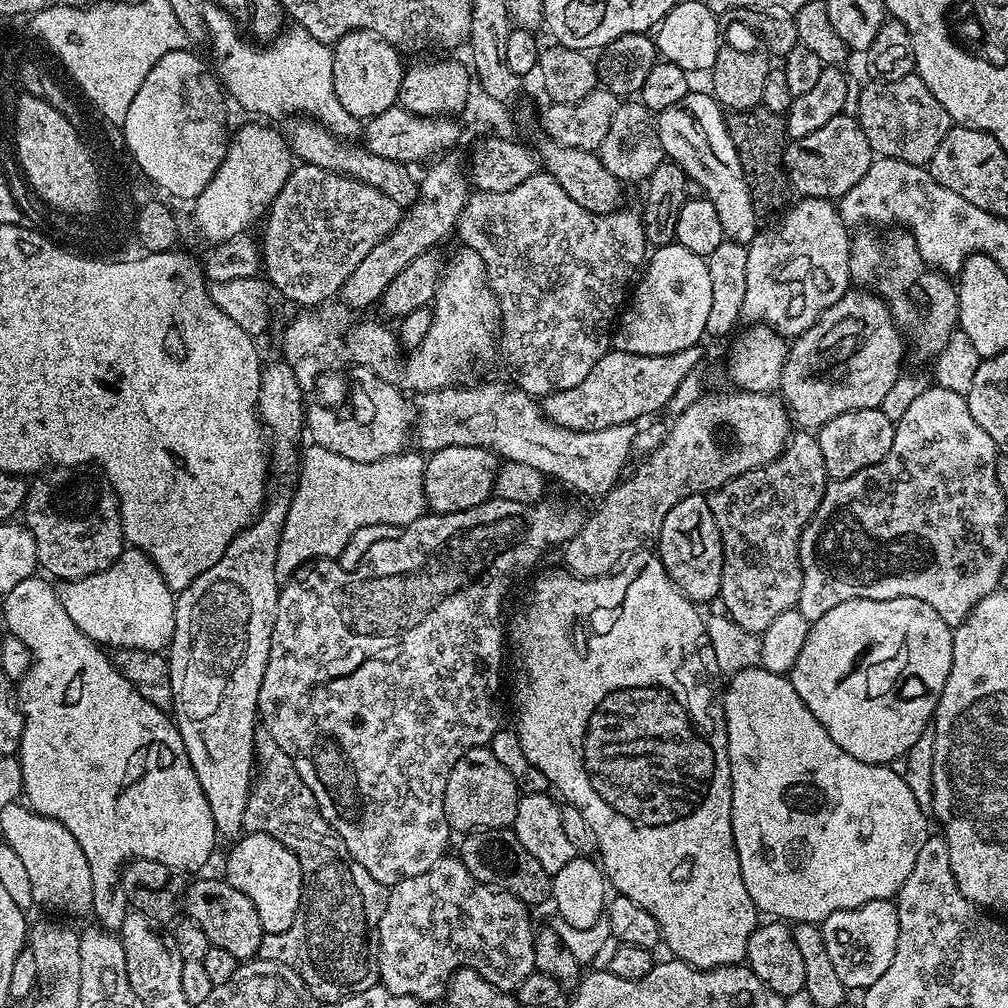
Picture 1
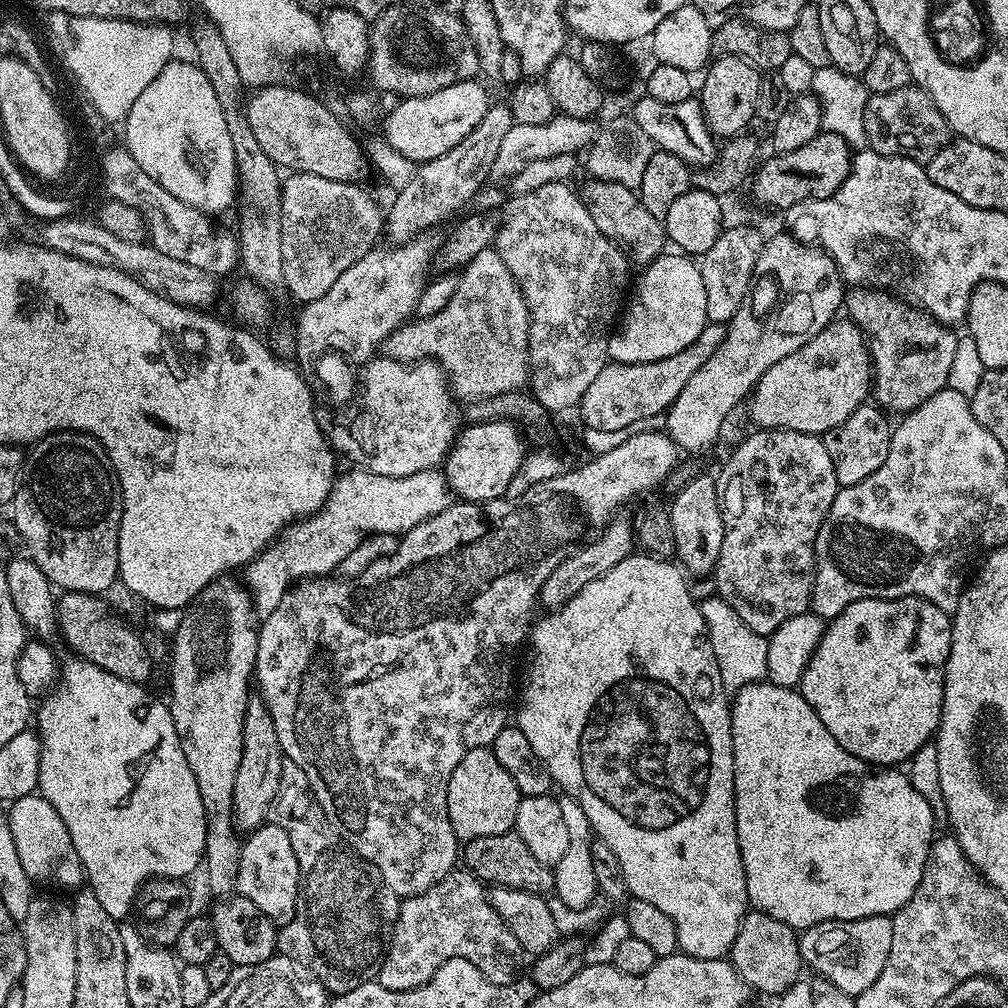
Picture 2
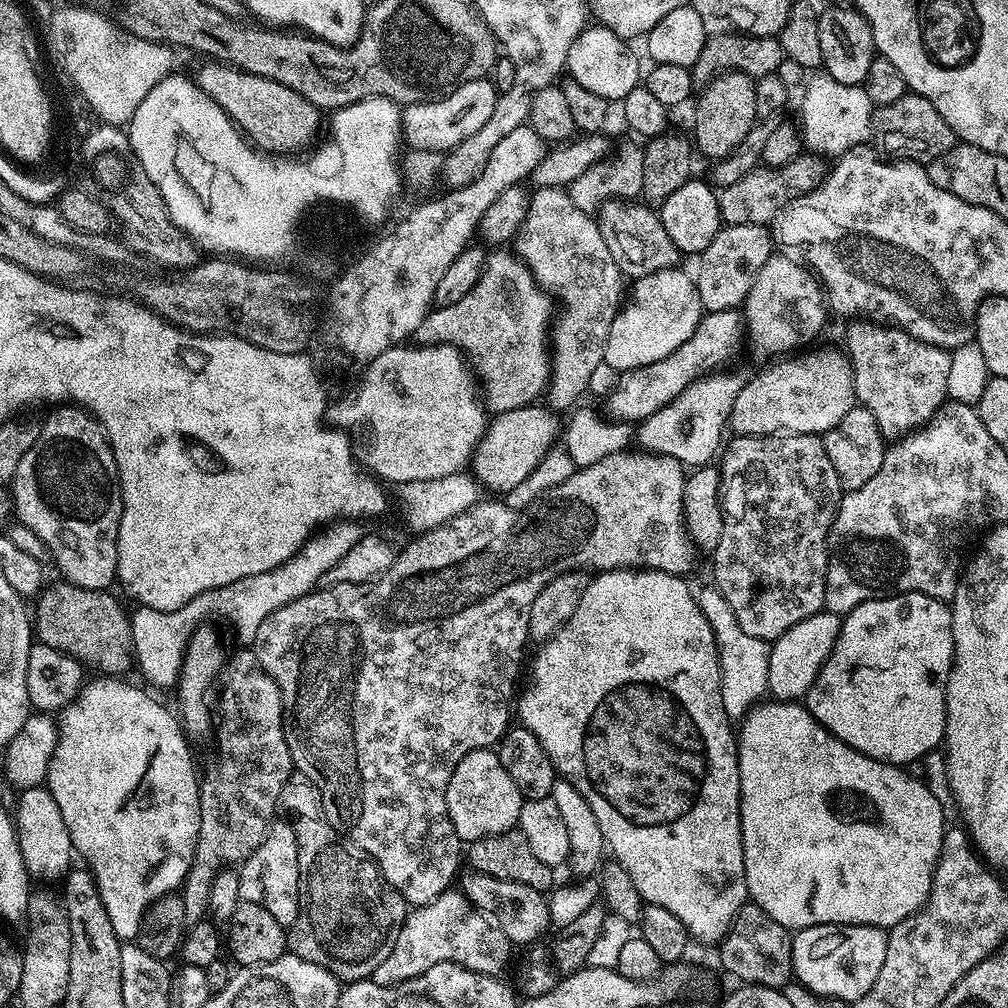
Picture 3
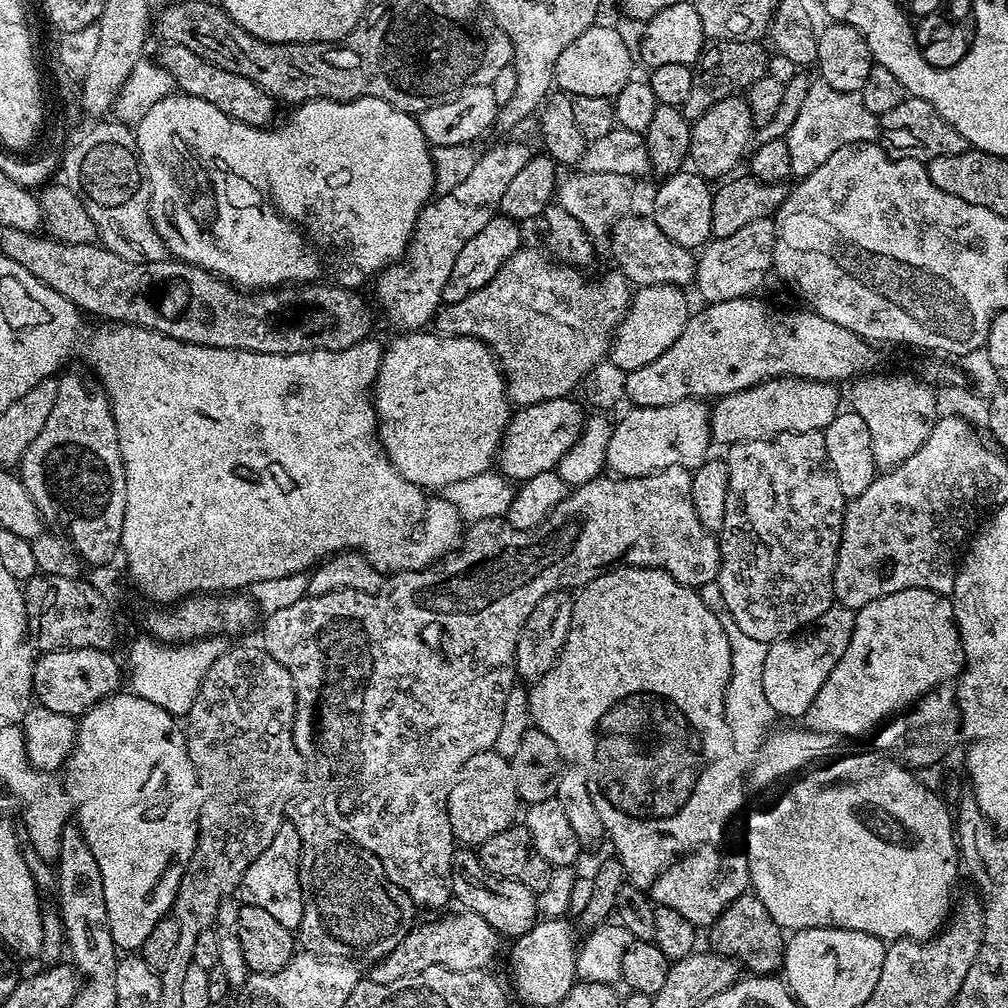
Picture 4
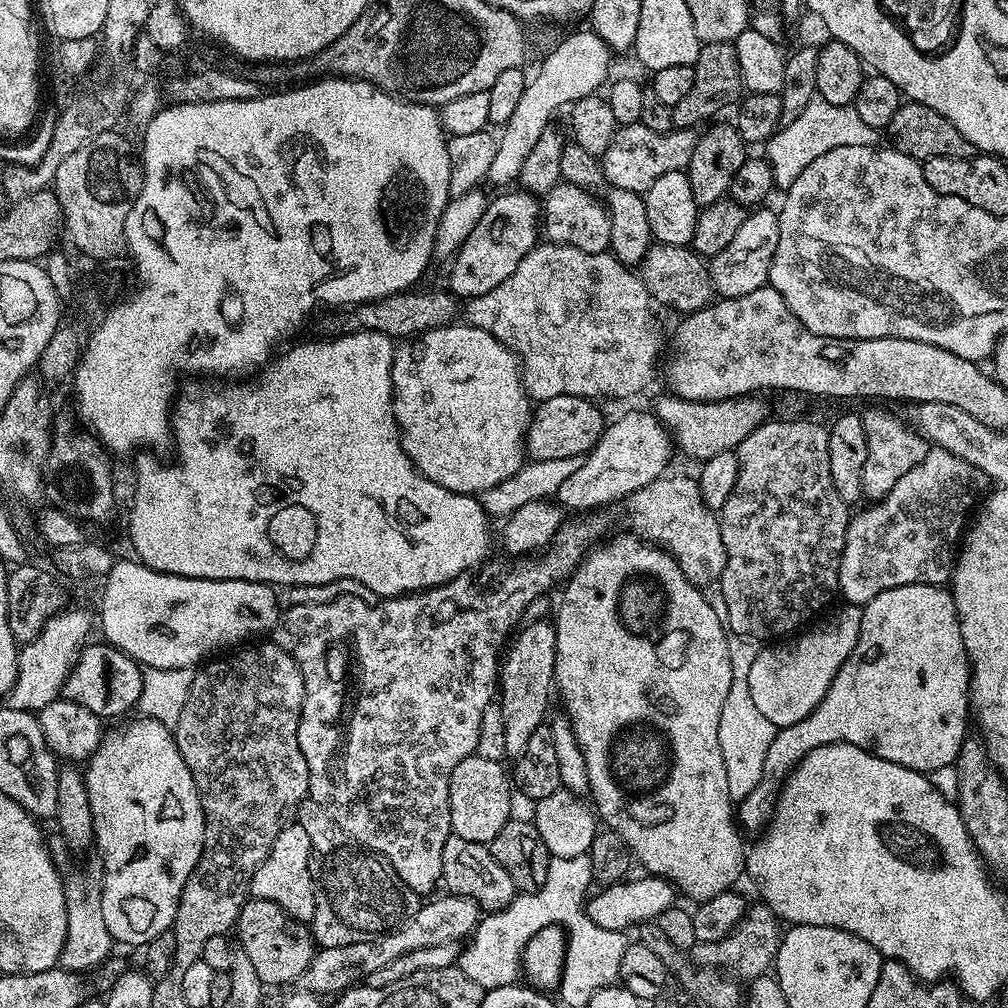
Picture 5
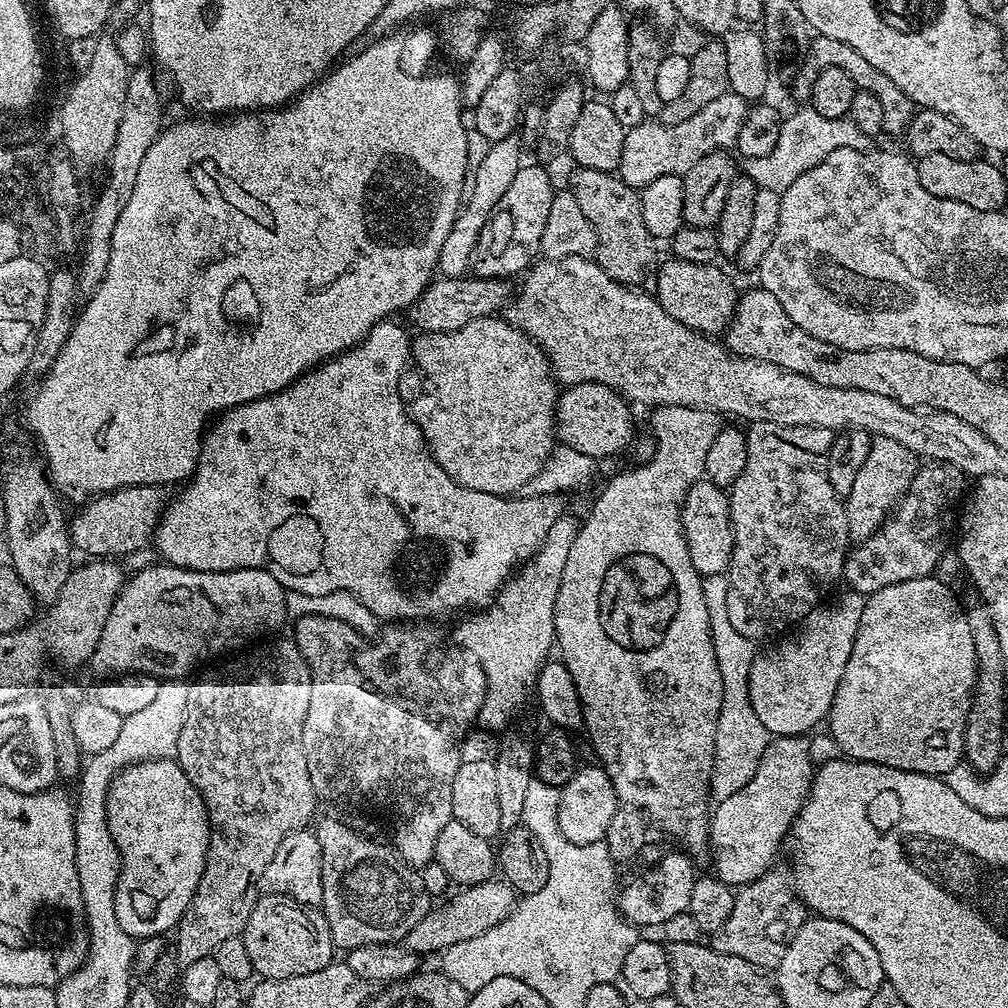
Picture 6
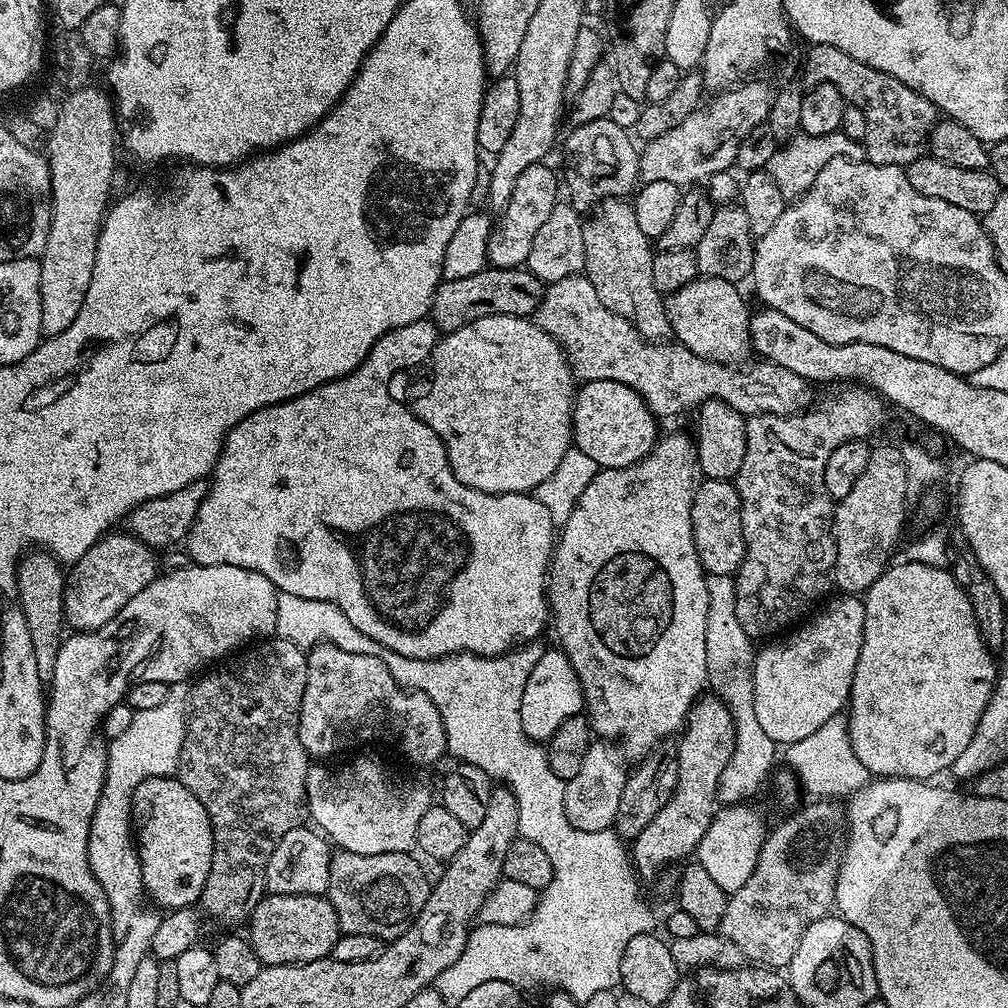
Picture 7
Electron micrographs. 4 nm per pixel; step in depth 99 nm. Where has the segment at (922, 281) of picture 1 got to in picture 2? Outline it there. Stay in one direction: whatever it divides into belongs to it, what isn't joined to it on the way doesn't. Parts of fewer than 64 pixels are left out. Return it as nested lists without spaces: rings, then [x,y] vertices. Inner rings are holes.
[[[867,286],[853,287],[845,295],[843,307],[846,309],[847,319],[859,326],[868,341],[868,353],[872,355],[870,392],[881,409],[889,413],[907,414],[918,406],[922,406],[922,402],[926,402],[934,394],[948,387],[950,366],[953,365],[954,350],[958,347],[957,333],[952,333],[955,331],[939,324],[927,312],[917,310],[911,303],[900,298],[893,298],[887,291]]]

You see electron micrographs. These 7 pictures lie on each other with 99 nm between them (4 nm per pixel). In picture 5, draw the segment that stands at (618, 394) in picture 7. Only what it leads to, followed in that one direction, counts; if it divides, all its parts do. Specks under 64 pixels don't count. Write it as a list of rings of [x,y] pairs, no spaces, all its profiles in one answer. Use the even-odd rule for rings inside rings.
[[[559,396],[541,400],[535,405],[528,422],[526,452],[532,460],[581,458],[588,455],[604,433],[606,419],[600,413],[599,403],[586,396]]]

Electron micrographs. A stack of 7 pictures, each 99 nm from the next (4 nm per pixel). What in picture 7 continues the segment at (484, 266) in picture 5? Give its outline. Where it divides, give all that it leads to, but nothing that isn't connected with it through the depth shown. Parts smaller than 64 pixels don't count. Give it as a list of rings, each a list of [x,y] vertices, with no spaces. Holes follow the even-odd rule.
[[[541,162],[534,166],[526,166],[526,170],[522,170],[522,174],[514,186],[514,194],[510,194],[510,202],[499,213],[500,221],[498,219],[495,221],[488,239],[488,262],[491,267],[519,268],[527,265],[530,246],[534,246],[534,234],[538,234],[542,222],[546,222],[546,218],[550,218],[550,210],[554,210],[554,206],[558,203],[558,196],[556,196],[556,180],[558,184],[558,176],[557,173],[555,176],[546,165],[547,163]]]

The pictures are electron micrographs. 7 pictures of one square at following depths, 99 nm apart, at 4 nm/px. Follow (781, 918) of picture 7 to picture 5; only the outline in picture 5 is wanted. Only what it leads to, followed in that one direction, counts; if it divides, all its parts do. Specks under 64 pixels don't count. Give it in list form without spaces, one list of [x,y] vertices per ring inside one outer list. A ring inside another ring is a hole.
[[[763,902],[749,907],[740,923],[718,942],[702,944],[697,942],[690,949],[690,956],[697,965],[711,970],[723,970],[744,982],[759,980],[775,965],[780,949],[782,924],[778,917]],[[781,927],[781,928],[780,928]]]

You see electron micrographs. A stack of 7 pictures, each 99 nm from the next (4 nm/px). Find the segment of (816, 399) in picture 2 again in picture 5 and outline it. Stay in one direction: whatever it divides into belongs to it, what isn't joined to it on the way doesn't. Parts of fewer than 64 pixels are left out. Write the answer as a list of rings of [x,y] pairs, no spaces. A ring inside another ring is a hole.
[[[663,395],[656,400],[654,415],[668,429],[675,447],[693,456],[696,462],[739,448],[740,443],[770,416],[767,406],[755,395],[735,396],[733,400],[683,400],[681,396]]]

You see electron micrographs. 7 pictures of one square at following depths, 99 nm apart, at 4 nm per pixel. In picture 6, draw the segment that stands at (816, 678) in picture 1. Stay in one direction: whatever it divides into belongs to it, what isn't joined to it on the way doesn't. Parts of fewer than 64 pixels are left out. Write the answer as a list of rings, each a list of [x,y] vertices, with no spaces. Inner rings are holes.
[[[930,575],[886,586],[865,599],[854,650],[826,717],[827,735],[834,738],[845,757],[938,777],[961,763],[976,663],[965,605],[952,592]],[[804,736],[769,739],[758,770],[754,770],[754,778],[750,778],[738,794],[730,794],[730,798],[719,801],[711,809],[708,842],[716,879],[729,886],[743,886],[762,878],[762,874],[773,867],[776,850],[783,840],[785,843],[804,805],[808,760],[810,744]]]

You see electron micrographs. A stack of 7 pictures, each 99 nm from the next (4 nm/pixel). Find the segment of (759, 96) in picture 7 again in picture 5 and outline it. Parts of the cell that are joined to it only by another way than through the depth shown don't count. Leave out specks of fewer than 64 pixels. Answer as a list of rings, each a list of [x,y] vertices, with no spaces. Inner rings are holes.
[[[639,122],[619,125],[610,142],[606,146],[600,160],[600,168],[604,171],[604,179],[613,188],[645,193],[662,174],[682,172],[687,169],[690,158],[694,154],[698,136],[690,128],[673,128],[671,132],[655,132],[650,126]]]

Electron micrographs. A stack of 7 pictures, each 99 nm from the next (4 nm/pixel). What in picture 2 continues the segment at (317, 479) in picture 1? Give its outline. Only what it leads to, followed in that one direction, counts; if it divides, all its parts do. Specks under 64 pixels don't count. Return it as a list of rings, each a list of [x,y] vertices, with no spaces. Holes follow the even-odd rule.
[[[353,467],[351,471],[341,471],[337,475],[328,495],[328,501],[315,514],[297,520],[295,524],[289,524],[268,548],[246,565],[246,573],[248,572],[246,586],[250,591],[257,617],[269,616],[274,610],[274,606],[278,606],[278,602],[282,602],[282,598],[293,584],[302,580],[324,578],[335,573],[338,564],[346,559],[347,555],[368,536],[394,535],[401,537],[405,532],[414,530],[414,526],[434,518],[434,514],[442,514],[454,500],[440,468],[418,470],[418,474],[406,474],[402,478],[366,472],[358,467]]]

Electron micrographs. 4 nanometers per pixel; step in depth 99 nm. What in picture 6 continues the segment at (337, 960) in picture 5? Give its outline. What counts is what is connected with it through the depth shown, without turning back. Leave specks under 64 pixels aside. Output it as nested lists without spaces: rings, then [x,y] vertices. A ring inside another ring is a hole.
[[[493,878],[474,886],[465,887],[455,898],[442,905],[439,910],[431,909],[423,916],[422,921],[404,936],[402,946],[405,951],[414,952],[419,956],[426,956],[445,951],[448,947],[480,936],[486,930],[493,929],[498,922],[502,922],[511,914],[518,903],[518,893],[507,880]]]

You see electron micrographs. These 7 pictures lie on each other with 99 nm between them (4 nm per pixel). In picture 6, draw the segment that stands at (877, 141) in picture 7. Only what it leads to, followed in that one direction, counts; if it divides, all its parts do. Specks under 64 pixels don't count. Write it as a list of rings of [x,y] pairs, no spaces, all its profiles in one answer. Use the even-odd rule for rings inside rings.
[[[816,34],[809,39],[808,51],[804,53],[802,66],[790,85],[790,96],[793,101],[802,100],[798,102],[804,102],[811,97],[814,78],[818,78],[818,74],[823,68],[844,68],[846,74],[850,74],[850,78],[854,78],[857,89],[869,91],[870,94],[877,96],[878,101],[882,102],[883,117],[885,118],[883,131],[887,135],[903,137],[907,133],[914,111],[910,97],[902,94],[902,90],[898,90],[898,86],[894,86],[894,82],[890,82],[890,78],[886,78],[886,74],[882,74],[882,70],[874,70],[874,66],[870,66],[870,62],[866,62],[866,58],[862,58],[862,54],[858,54],[858,50],[854,50],[854,46],[846,46],[846,42],[838,42],[838,38],[826,38]]]

